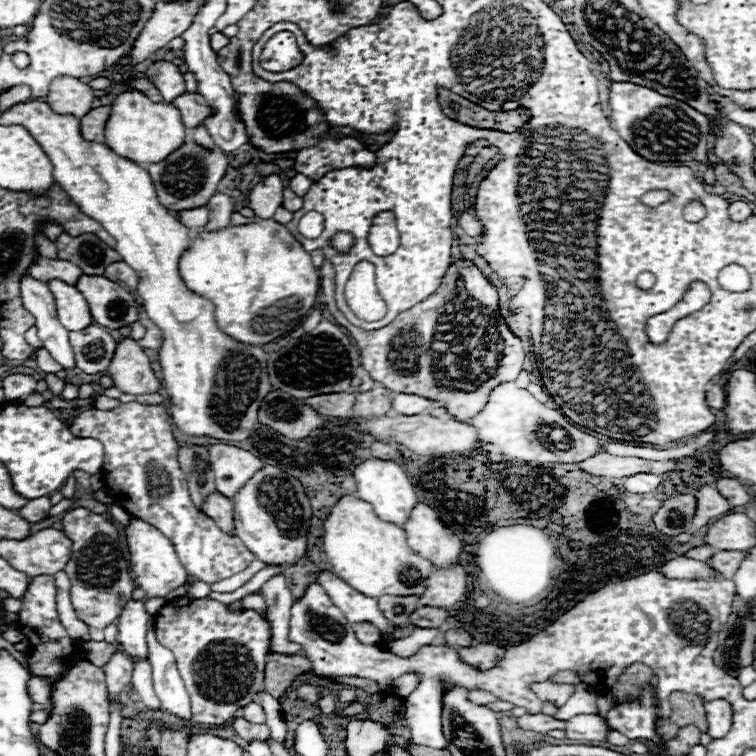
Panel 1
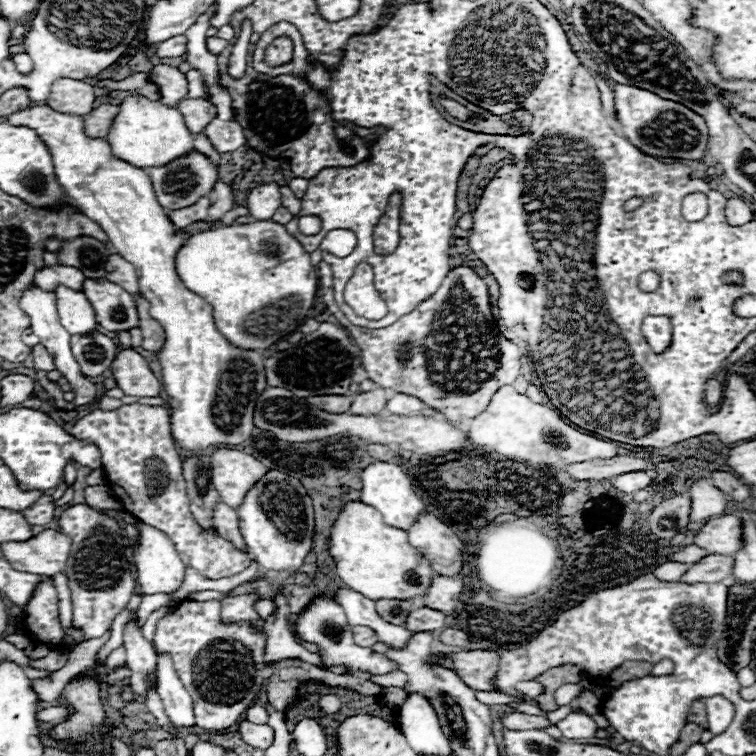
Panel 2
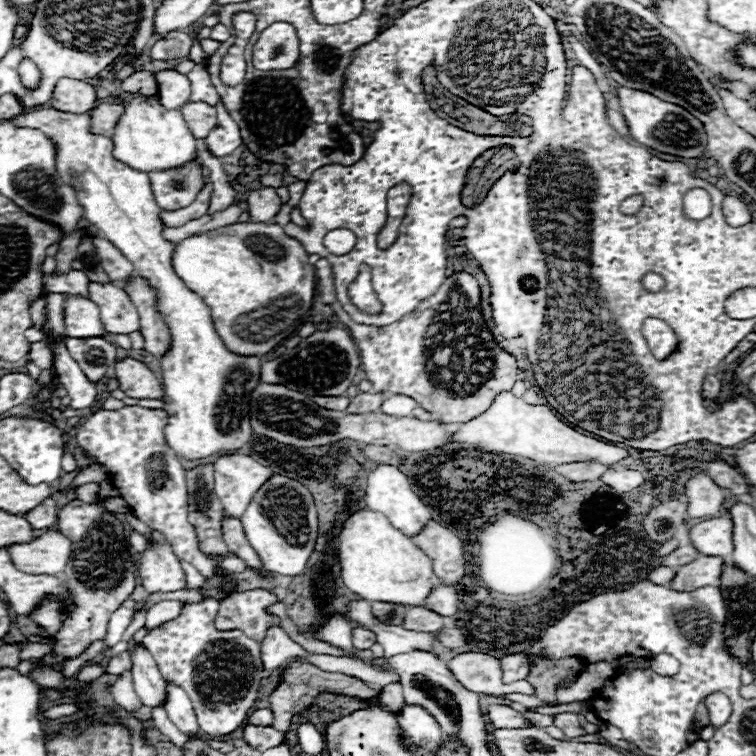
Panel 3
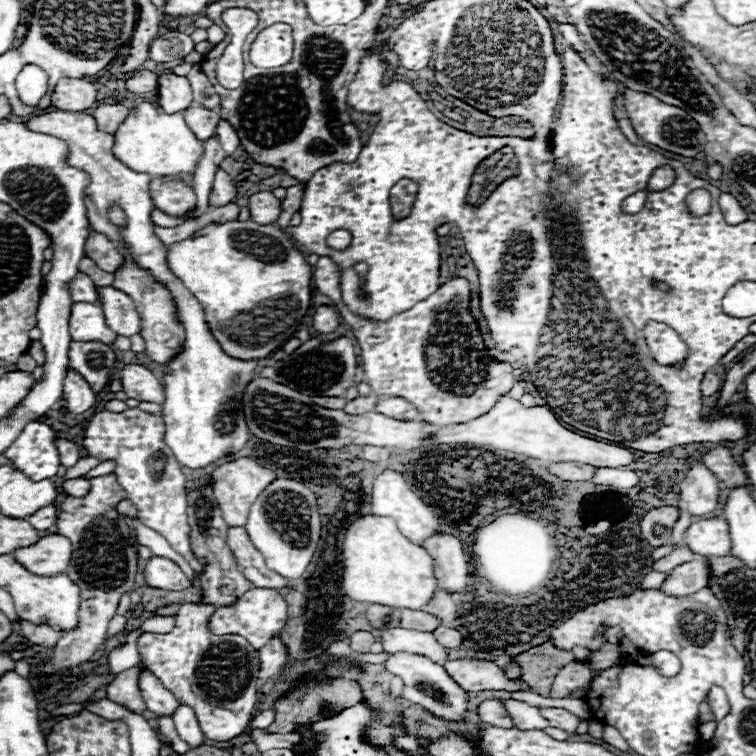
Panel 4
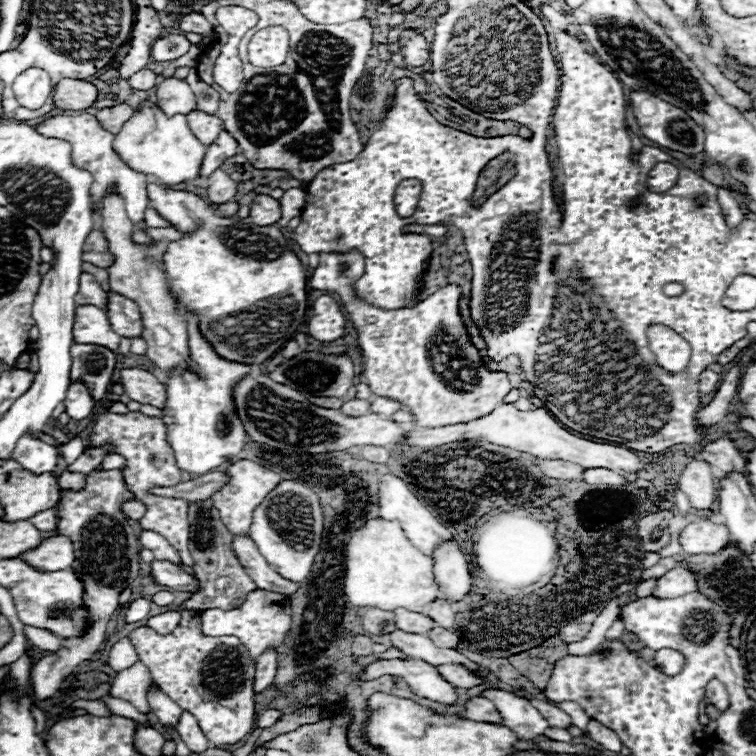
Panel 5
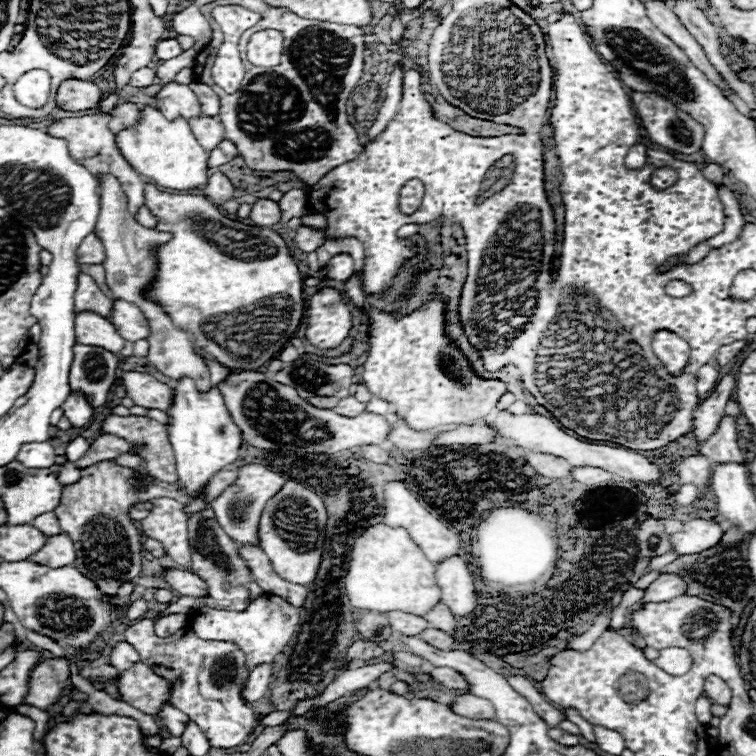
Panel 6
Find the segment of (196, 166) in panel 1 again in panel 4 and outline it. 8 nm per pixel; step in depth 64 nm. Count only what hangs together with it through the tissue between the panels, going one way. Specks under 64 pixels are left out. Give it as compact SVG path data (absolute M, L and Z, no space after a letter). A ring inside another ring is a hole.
M154 178L150 182L150 196L152 202L158 210L172 214L172 216L182 216L184 212L192 210L196 204L196 194L188 182L174 178L174 180L164 180L164 178Z

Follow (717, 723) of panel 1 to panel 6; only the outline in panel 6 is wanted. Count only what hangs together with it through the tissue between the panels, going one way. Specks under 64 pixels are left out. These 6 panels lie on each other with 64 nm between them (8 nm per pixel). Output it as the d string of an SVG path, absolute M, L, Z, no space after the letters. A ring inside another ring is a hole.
M708 676L704 682L704 694L712 700L712 704L720 704L720 706L728 706L732 692L728 688L728 684L718 678L718 676Z

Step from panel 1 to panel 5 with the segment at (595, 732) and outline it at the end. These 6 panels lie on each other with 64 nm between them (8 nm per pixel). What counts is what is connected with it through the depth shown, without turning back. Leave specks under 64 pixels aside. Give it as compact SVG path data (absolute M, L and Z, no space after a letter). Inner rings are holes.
M538 694L532 700L532 706L536 706L536 710L548 720L548 724L552 728L568 728L568 726L572 726L572 718L564 710L556 708L556 706L550 706L550 704L542 702L542 700L538 700Z

